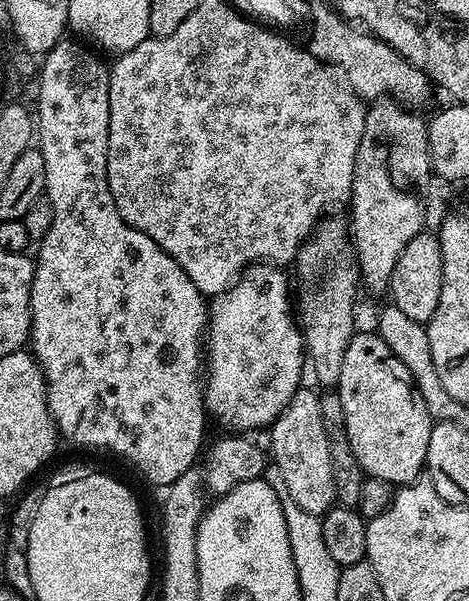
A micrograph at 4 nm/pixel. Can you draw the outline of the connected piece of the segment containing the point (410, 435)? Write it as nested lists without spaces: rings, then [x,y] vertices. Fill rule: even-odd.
[[[369,331],[362,335],[361,332],[354,334],[347,345],[347,353],[343,353],[343,369],[335,388],[343,405],[347,441],[366,476],[379,477],[394,485],[416,483],[425,471],[427,441],[431,441],[431,429],[435,421],[427,413],[423,397],[413,386],[413,378],[411,373],[407,373],[407,365],[403,365],[403,361],[399,361],[395,353],[391,353],[391,345],[387,345],[381,335]]]

